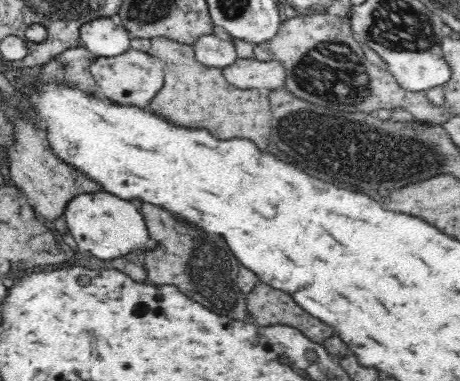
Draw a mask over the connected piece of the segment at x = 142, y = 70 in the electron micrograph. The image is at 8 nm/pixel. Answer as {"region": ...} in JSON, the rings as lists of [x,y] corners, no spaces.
{"region":[[[129,48],[115,57],[99,57],[91,64],[91,74],[100,91],[113,103],[132,105],[133,107],[147,108],[149,102],[161,89],[164,81],[162,61],[148,52]]]}

